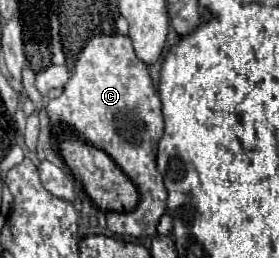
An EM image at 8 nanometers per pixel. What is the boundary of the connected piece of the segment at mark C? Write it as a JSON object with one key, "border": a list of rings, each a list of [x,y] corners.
{"border":[[[92,36],[82,48],[74,74],[62,94],[48,102],[50,128],[70,126],[88,144],[104,150],[122,172],[136,184],[140,202],[132,212],[106,212],[108,228],[114,234],[154,236],[156,224],[166,210],[166,188],[156,170],[156,148],[164,134],[160,98],[152,84],[148,66],[134,54],[130,36]]]}

